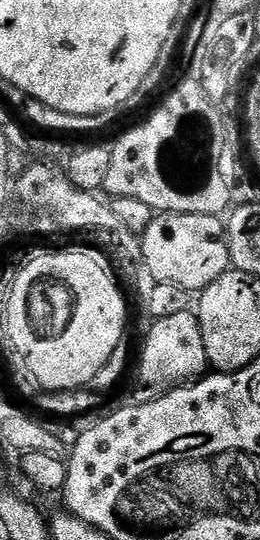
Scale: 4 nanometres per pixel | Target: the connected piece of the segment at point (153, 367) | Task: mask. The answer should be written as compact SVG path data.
M191 310L162 317L151 324L144 348L140 351L140 383L148 393L163 393L171 388L199 380L209 370L206 345L202 345L202 329Z

